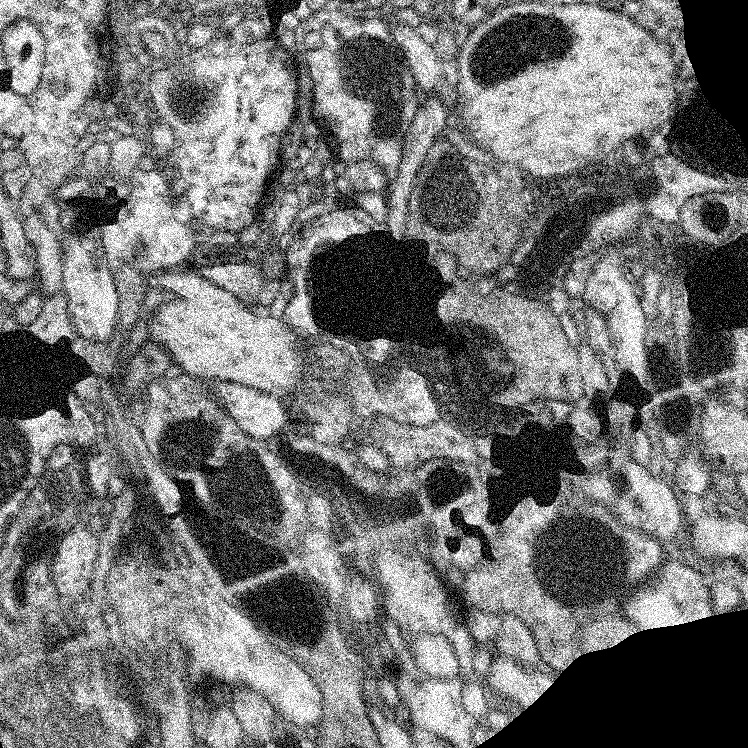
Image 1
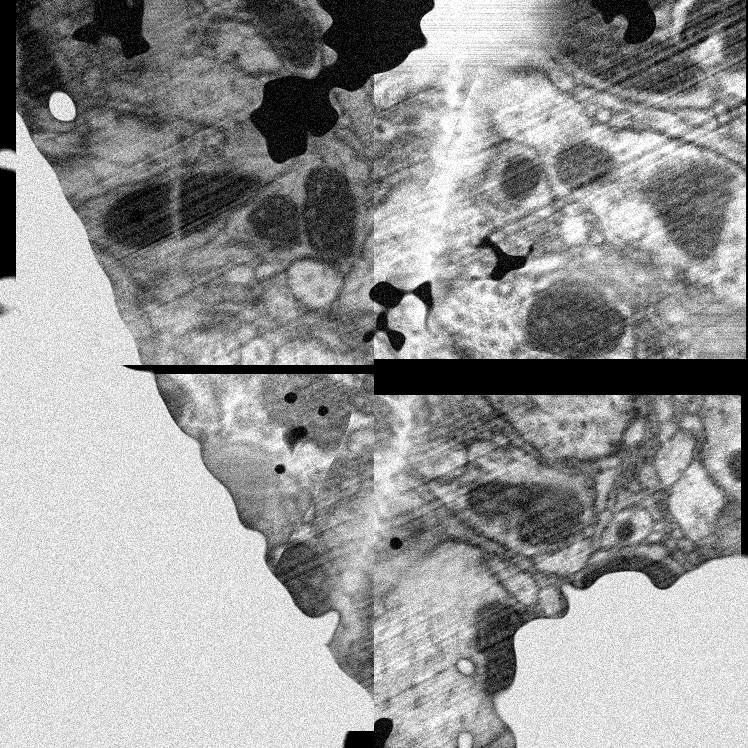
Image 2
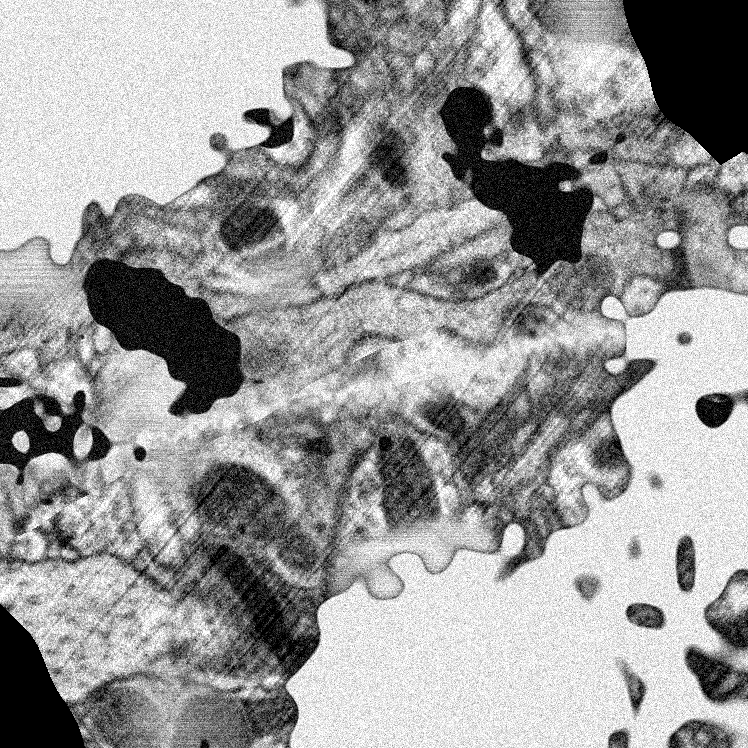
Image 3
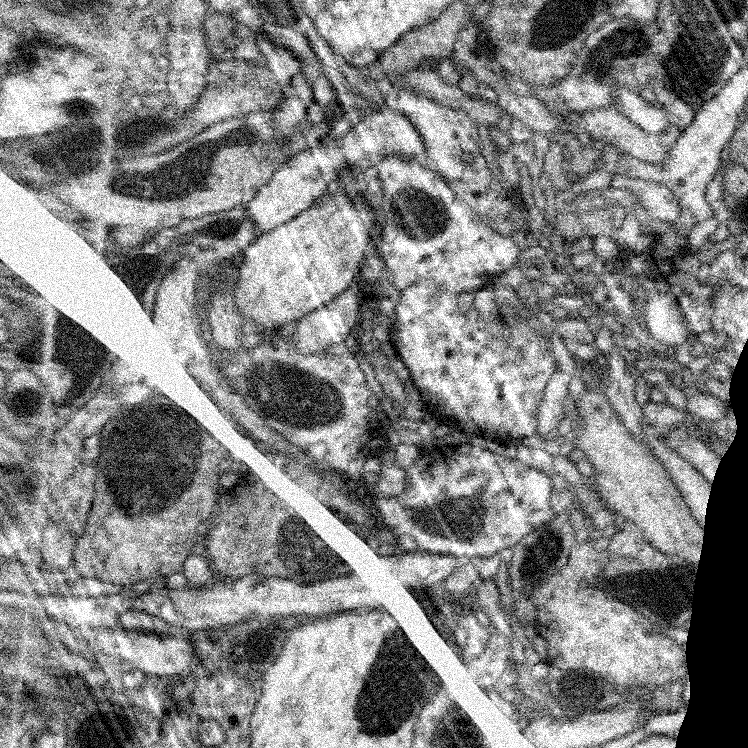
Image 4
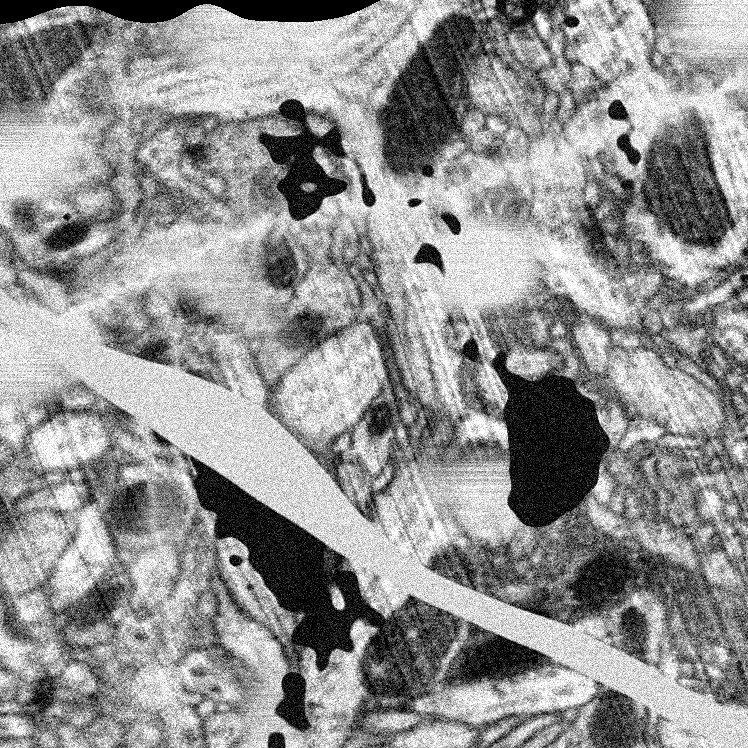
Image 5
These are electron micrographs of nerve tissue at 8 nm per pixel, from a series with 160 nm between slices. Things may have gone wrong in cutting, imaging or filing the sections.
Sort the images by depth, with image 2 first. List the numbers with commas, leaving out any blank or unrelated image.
2, 1, 4, 3, 5

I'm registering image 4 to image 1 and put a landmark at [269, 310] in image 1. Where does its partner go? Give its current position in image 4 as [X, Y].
[296, 317]

